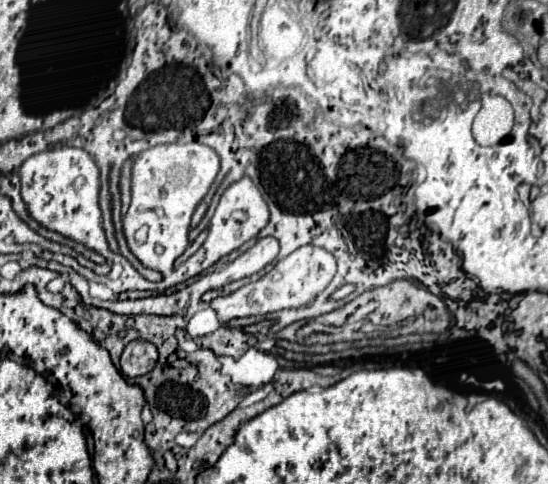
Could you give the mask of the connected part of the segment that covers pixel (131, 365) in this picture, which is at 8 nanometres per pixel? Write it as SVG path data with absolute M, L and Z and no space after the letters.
M132 341L126 345L120 357L120 369L128 377L138 377L154 369L158 361L158 351L148 341Z

